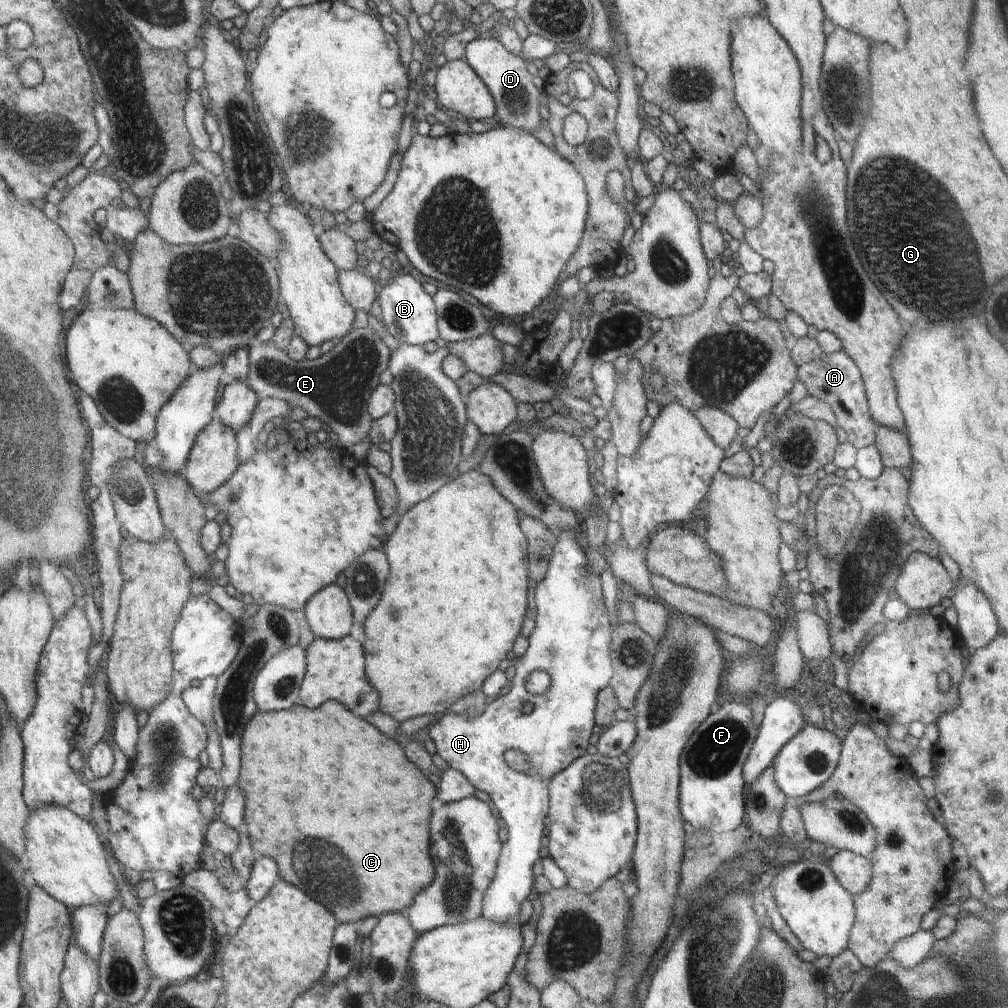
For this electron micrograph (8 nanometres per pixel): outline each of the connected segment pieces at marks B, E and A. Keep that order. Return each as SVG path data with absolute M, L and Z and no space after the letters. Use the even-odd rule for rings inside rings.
M408 273L398 274L387 281L378 293L378 302L383 314L382 323L398 342L411 345L423 346L438 338L439 326L436 326L438 310L434 310L434 301L428 296L425 288L422 288L412 276L408 276Z
M367 326L365 328L361 328L358 330L352 330L351 333L346 334L344 337L339 338L338 344L336 344L329 352L326 354L320 355L317 359L304 359L303 361L295 362L293 361L283 350L280 350L274 344L264 344L254 342L249 346L249 371L247 374L246 382L251 386L251 389L255 392L255 395L260 399L266 397L276 397L282 400L285 400L288 404L293 404L296 406L301 406L308 416L315 416L319 418L322 423L329 424L331 428L336 432L336 436L338 436L338 442L341 446L348 448L348 446L354 446L356 442L361 440L364 436L369 434L369 428L372 422L372 418L369 415L368 403L369 398L374 389L380 384L379 374L387 369L387 364L389 363L389 358L391 355L391 350L386 346L383 340L378 335L377 331L371 328L371 326Z
M808 335L797 337L790 351L798 367L798 378L806 386L808 395L827 402L837 418L836 425L848 435L848 444L857 449L873 444L876 422L871 415L863 378L856 363L842 350L831 355L826 354L815 338Z

